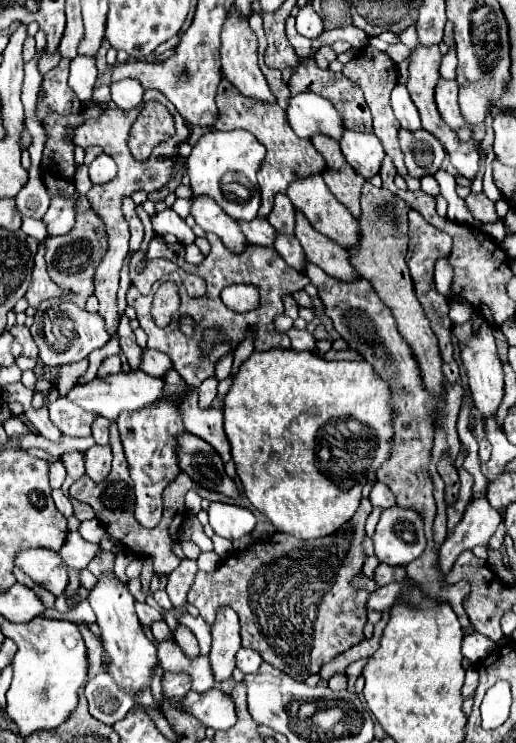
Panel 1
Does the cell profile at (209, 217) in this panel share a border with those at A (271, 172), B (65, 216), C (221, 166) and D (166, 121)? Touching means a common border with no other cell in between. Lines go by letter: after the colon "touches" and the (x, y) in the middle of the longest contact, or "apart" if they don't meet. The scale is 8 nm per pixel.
A: apart
B: apart
C: touches (217, 204)
D: apart

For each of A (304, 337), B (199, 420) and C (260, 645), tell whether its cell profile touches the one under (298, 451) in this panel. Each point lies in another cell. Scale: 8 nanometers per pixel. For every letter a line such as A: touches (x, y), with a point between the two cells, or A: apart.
A: touches (300, 351)
B: touches (226, 434)
C: touches (319, 537)

